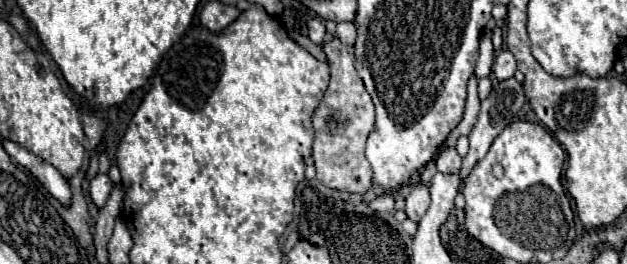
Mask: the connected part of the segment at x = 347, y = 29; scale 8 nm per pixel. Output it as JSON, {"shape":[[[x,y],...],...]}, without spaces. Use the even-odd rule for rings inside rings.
{"shape":[[[337,23],[337,37],[343,45],[355,45],[357,29],[353,23]]]}

